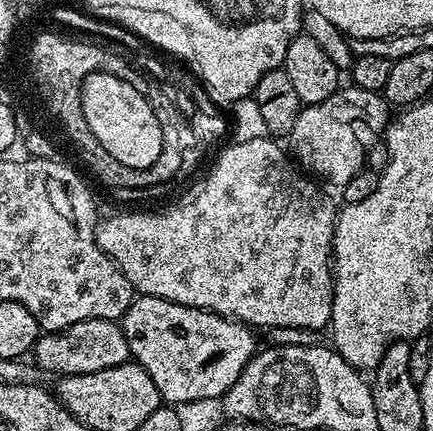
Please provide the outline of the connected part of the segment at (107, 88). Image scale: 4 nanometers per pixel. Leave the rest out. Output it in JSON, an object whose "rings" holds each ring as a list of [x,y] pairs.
{"rings":[[[98,72],[87,76],[81,89],[83,116],[95,138],[119,164],[127,164],[127,168],[151,168],[163,150],[163,131],[152,111],[152,104],[146,95],[135,92],[127,80],[119,76],[111,76]]]}

